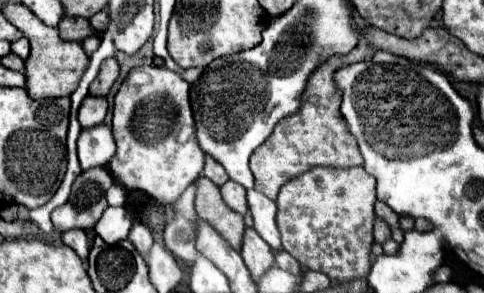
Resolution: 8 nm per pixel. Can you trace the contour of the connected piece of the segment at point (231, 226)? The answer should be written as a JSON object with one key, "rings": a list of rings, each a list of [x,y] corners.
{"rings":[[[210,178],[196,180],[198,194],[196,194],[196,212],[202,220],[212,224],[216,232],[220,232],[234,250],[240,250],[242,236],[244,236],[244,218],[238,212],[232,212],[220,196],[218,186]]]}

